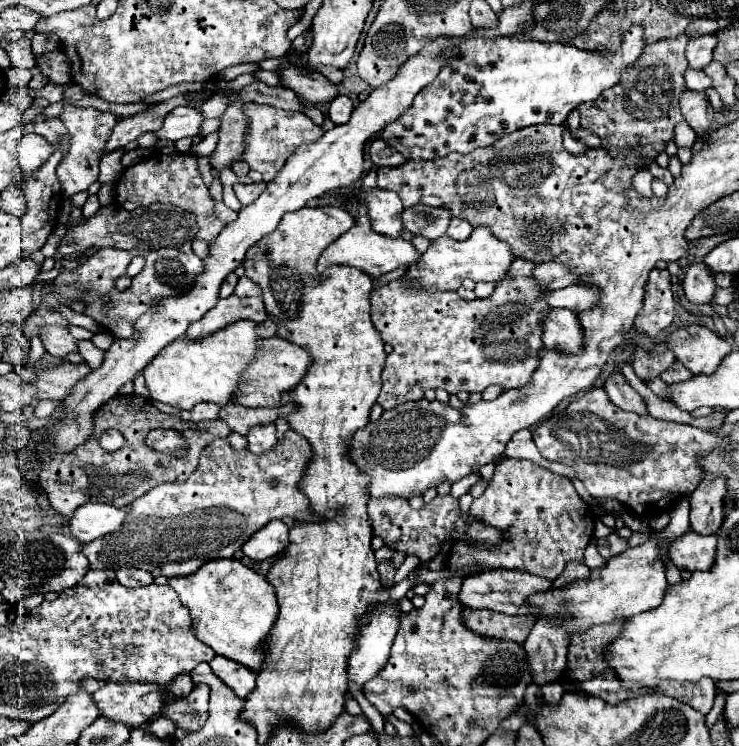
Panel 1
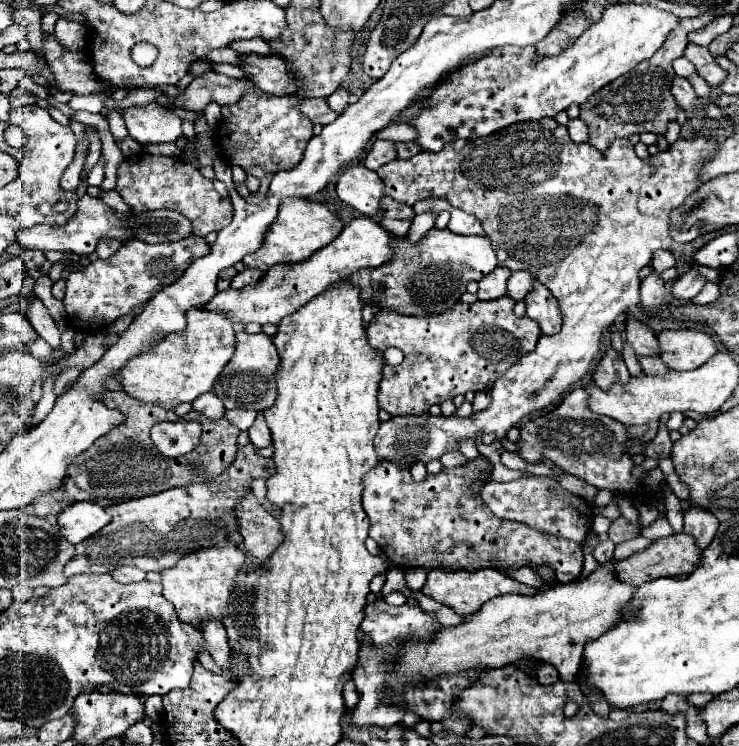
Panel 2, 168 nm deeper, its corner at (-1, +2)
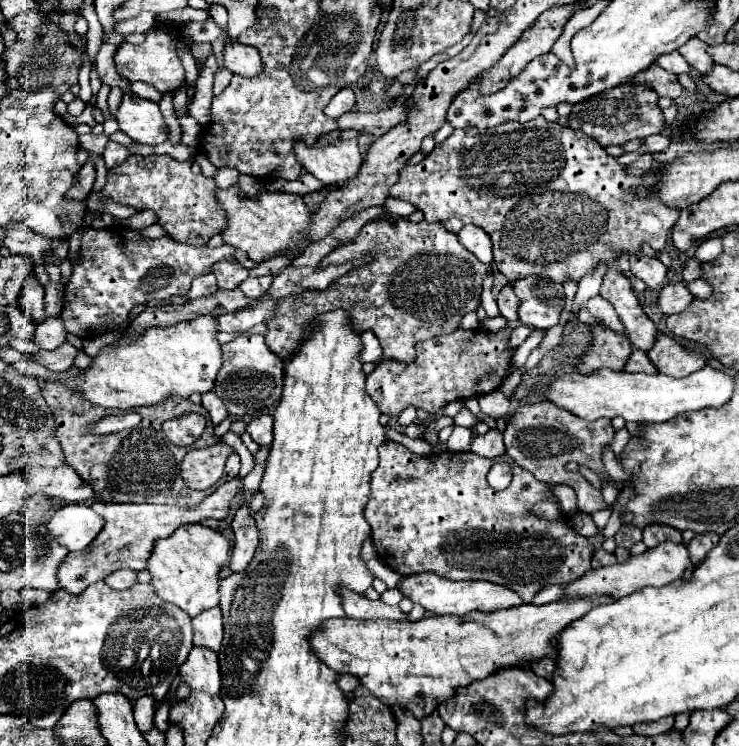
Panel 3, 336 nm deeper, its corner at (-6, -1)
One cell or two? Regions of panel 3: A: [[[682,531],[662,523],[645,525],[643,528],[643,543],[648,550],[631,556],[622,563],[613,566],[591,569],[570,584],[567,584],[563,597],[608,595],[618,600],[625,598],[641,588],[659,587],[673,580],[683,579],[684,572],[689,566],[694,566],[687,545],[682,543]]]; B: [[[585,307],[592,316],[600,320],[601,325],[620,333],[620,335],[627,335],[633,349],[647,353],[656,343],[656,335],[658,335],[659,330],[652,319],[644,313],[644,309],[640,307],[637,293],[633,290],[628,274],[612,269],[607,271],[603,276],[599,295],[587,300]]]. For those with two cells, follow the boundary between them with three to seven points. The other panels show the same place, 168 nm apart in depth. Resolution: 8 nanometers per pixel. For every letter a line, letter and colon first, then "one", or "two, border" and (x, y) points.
A: two, border (681, 543), (665, 540), (648, 548)
B: two, border (599, 295), (604, 297), (614, 308), (627, 334)

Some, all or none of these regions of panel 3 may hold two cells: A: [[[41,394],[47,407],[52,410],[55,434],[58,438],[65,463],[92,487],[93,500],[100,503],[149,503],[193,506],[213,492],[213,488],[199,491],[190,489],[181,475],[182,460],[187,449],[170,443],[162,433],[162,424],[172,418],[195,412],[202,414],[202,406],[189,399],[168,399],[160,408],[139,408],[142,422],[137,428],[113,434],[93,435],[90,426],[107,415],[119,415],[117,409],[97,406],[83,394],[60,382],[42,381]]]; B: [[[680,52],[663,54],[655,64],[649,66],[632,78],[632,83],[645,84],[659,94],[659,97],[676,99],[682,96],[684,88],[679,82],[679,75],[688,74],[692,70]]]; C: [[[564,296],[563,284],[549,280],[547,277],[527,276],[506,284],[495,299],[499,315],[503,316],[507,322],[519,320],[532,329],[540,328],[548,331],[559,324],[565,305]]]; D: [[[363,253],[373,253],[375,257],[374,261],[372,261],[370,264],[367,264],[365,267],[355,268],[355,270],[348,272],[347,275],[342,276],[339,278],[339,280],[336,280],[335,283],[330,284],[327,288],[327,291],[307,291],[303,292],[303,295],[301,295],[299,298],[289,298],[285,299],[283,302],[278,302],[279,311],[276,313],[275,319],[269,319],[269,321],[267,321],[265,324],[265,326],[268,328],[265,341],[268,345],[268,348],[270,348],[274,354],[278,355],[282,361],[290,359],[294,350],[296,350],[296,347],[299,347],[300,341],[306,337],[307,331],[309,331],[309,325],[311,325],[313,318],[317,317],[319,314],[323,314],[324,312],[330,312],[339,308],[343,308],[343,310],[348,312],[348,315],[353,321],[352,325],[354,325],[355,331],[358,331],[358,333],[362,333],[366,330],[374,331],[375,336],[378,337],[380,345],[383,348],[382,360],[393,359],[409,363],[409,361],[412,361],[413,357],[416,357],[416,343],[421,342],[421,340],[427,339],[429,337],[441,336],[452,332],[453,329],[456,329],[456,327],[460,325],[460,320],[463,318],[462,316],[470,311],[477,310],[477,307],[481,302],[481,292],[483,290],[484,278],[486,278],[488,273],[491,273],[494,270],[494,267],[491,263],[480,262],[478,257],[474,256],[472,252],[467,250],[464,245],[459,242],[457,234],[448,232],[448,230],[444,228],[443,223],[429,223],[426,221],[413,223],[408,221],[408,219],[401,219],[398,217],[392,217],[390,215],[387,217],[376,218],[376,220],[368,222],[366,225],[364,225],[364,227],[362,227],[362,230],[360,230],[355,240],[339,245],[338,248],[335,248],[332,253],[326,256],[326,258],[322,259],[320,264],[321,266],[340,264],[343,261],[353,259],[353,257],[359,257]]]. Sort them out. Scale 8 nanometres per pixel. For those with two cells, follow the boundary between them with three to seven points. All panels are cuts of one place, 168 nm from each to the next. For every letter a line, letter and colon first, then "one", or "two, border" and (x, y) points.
A: one
B: two, border (655, 63), (667, 70), (678, 75)
C: two, border (511, 282), (514, 292), (520, 300), (517, 308), (519, 319)
D: one

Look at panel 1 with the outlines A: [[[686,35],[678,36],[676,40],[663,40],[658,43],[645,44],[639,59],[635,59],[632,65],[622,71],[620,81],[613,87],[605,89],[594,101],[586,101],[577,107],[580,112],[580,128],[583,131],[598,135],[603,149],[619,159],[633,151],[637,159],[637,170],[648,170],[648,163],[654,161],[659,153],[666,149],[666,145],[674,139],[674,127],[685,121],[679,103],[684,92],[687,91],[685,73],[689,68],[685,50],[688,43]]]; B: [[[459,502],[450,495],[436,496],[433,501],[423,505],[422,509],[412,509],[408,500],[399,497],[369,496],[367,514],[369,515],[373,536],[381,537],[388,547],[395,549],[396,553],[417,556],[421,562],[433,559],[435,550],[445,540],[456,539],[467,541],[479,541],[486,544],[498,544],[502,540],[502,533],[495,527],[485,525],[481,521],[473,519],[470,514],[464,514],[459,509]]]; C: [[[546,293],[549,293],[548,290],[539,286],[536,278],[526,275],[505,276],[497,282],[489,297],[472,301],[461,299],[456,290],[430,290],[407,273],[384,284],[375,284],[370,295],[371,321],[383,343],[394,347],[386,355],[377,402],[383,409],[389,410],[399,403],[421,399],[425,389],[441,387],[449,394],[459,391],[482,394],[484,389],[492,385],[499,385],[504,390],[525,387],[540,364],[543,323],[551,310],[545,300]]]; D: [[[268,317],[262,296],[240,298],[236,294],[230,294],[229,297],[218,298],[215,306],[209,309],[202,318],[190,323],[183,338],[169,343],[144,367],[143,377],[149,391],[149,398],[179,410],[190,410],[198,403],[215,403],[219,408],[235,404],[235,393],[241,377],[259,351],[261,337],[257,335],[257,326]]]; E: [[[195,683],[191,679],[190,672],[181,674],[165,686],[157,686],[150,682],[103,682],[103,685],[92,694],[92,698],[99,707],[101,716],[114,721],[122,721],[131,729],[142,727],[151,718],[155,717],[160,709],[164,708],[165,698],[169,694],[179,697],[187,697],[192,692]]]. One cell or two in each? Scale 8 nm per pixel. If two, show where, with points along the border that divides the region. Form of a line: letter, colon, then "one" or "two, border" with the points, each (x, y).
A: one
B: one
C: one
D: two, border (258, 324), (248, 319), (241, 319), (231, 322), (201, 338), (183, 338)
E: one

